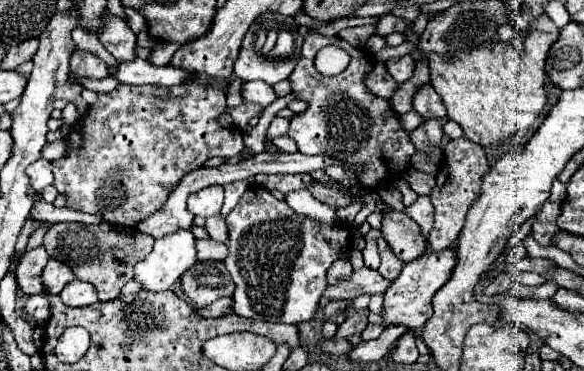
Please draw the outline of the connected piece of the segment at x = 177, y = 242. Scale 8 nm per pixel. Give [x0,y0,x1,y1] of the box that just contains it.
[134,229,196,291]

